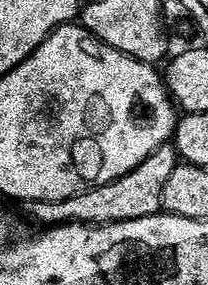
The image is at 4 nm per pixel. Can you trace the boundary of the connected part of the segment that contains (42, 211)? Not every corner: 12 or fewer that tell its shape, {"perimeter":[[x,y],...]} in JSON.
{"perimeter":[[173,141],[132,172],[59,202],[31,202],[43,227],[162,210]]}

